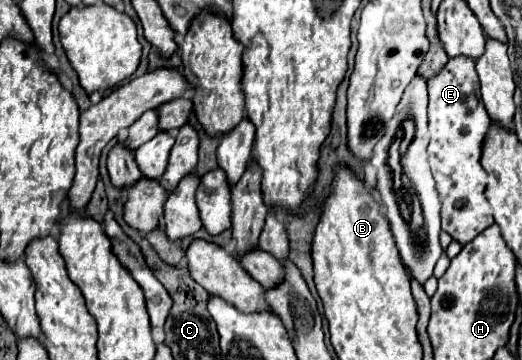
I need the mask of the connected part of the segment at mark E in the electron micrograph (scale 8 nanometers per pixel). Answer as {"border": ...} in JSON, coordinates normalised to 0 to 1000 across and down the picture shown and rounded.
{"border":[[[893,153],[862,158],[847,197],[820,219],[820,258],[820,453],[847,553],[847,636],[862,647],[866,664],[893,681],[946,619],[939,569],[927,547],[931,481],[920,458],[923,392],[939,331],[920,269],[920,225],[912,214],[908,164]]]}

